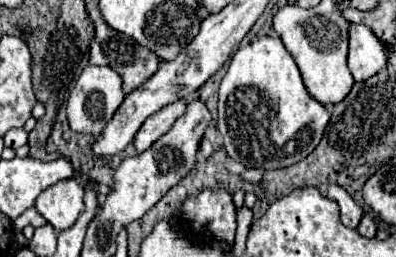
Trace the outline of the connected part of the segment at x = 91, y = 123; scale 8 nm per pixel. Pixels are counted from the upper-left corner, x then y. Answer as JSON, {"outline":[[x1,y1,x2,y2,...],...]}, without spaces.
{"outline":[[87,65,81,73,81,77,77,79,69,99,67,99,67,119,69,119,69,127,77,133,83,135,93,135,99,137,99,133,103,133,103,125,107,125,107,121,115,115,115,111,119,109,119,105,123,103,125,93,123,93,123,81,121,75,117,71,113,71,111,67,95,67,95,65]]}

